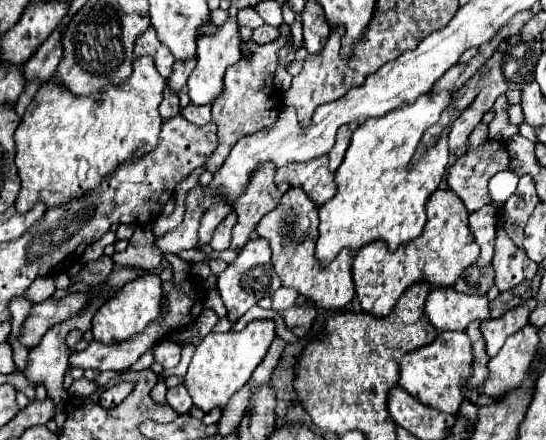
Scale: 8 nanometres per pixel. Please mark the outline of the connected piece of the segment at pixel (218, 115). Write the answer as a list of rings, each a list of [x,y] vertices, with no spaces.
[[[283,23],[279,27],[281,37],[273,43],[265,43],[265,45],[257,45],[253,39],[249,41],[241,41],[241,59],[231,65],[223,77],[223,97],[219,97],[219,101],[213,101],[213,121],[217,123],[219,131],[217,131],[217,151],[207,159],[205,169],[215,173],[224,163],[229,151],[233,149],[233,145],[249,135],[249,133],[257,133],[269,125],[273,125],[279,117],[279,111],[283,107],[283,99],[281,99],[281,91],[273,85],[273,77],[275,77],[275,69],[277,69],[277,51],[285,45],[287,35],[291,31],[291,27],[287,23]]]

